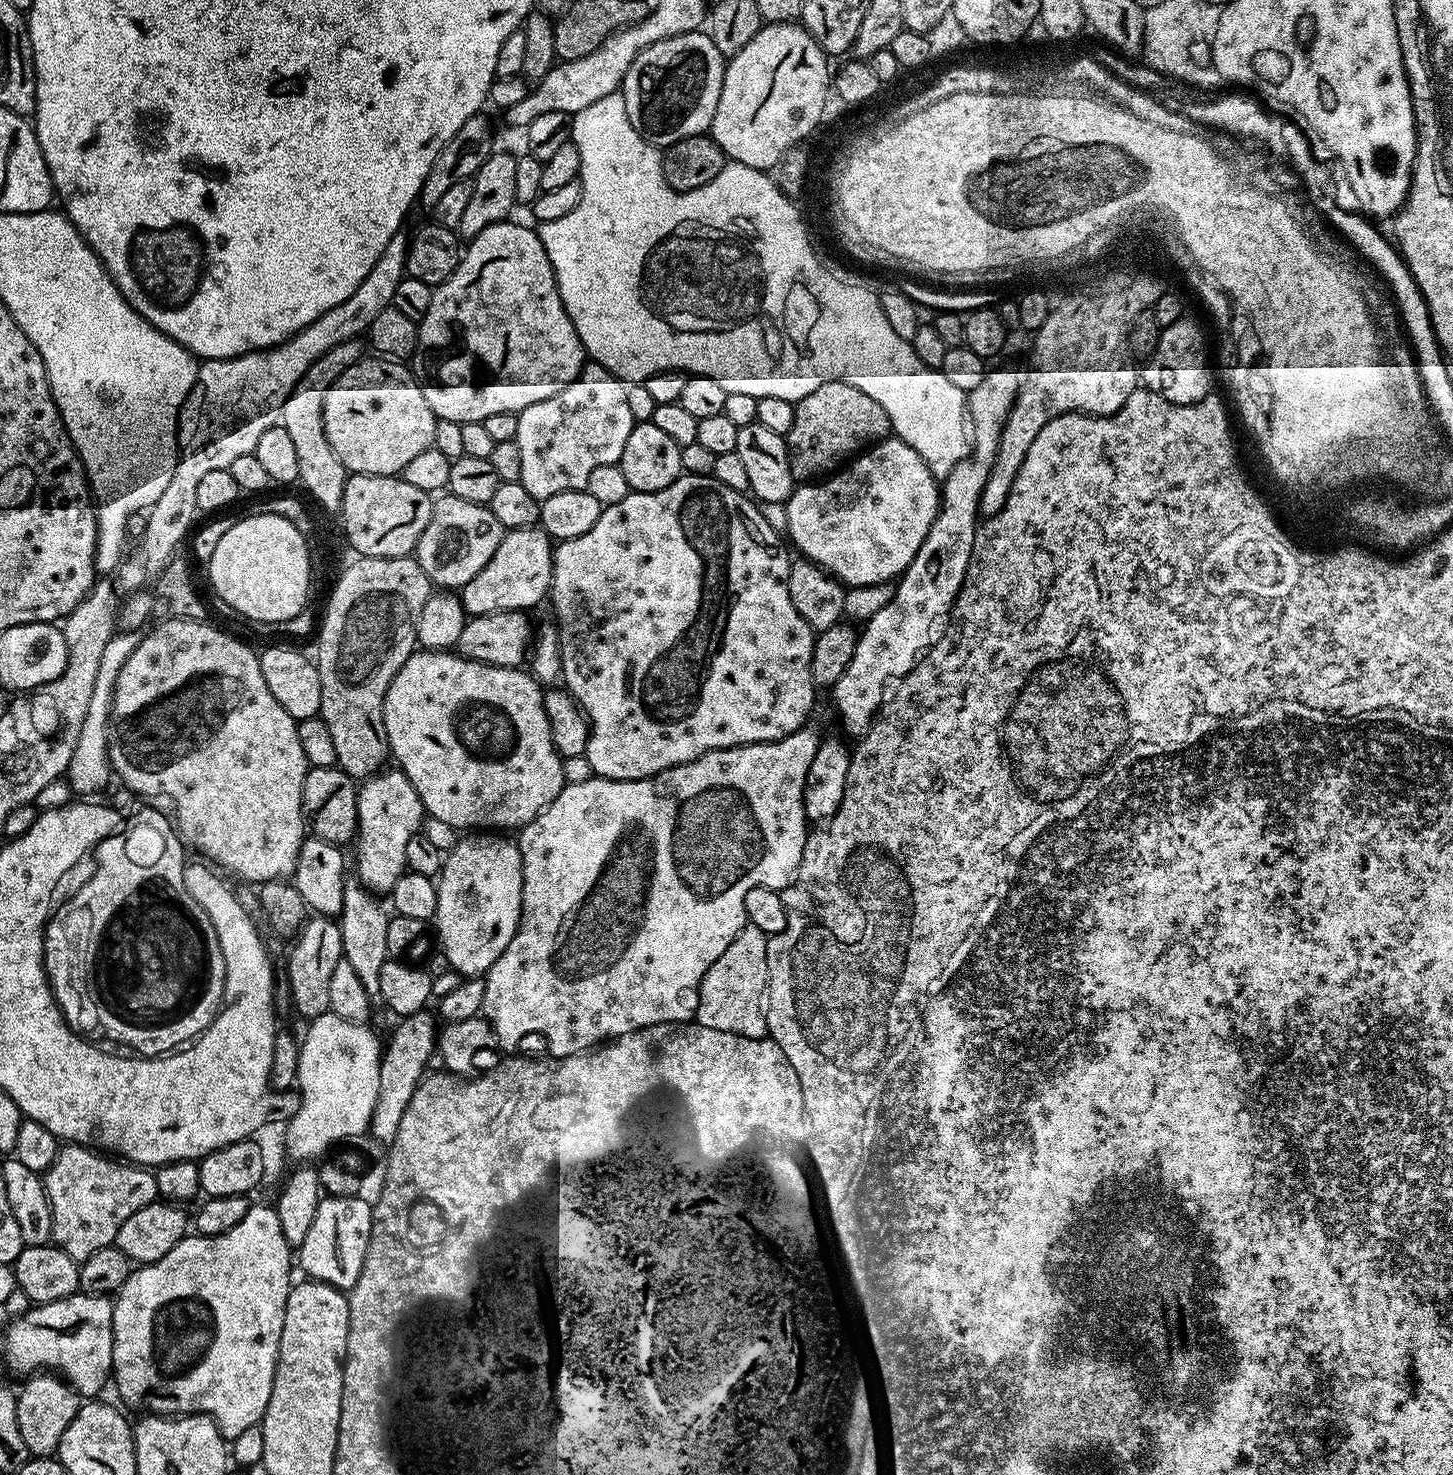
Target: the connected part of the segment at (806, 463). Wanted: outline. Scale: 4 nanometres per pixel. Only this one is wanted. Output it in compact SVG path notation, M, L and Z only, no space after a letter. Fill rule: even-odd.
M826 382L818 386L818 390L806 394L806 398L795 401L795 406L794 426L790 426L786 443L792 479L796 482L812 482L827 477L872 445L889 439L892 432L886 410L882 410L870 394L862 394L858 386L846 382Z

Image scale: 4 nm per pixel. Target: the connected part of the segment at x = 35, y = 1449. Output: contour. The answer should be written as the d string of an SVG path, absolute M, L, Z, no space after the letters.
M32 1374L25 1380L28 1381L24 1389L19 1389L16 1398L18 1430L22 1430L29 1457L55 1457L60 1450L62 1434L66 1434L66 1426L70 1426L78 1414L82 1397L67 1380L56 1374Z

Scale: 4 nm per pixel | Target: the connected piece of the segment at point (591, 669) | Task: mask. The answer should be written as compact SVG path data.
M682 474L670 486L657 492L629 491L620 502L605 507L598 522L594 522L586 534L555 545L550 601L560 637L560 675L563 687L588 717L590 727L586 755L597 777L605 780L645 780L647 776L657 776L668 768L697 760L702 754L719 748L781 740L809 723L808 715L818 695L818 689L810 678L810 658L814 654L816 636L806 618L794 610L794 602L790 602L789 549L782 536L780 541L771 522L755 506L745 493L722 486L722 482L711 475Z

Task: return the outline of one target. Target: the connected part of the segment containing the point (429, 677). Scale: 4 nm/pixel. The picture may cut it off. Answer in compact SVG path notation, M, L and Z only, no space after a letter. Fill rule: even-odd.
M416 650L410 658L406 658L402 670L394 674L386 690L384 725L391 759L404 771L406 778L410 778L414 790L418 790L418 798L422 798L424 811L428 816L447 822L451 828L457 830L519 830L529 824L546 806L550 806L554 798L558 798L565 785L564 761L550 738L550 722L544 709L544 693L545 689L540 681L523 667L490 666L477 660L467 660L452 650Z

